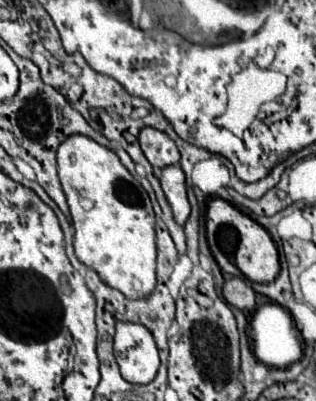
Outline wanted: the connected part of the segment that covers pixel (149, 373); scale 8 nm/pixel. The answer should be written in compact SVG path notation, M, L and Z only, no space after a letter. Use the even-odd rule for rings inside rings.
M118 323L114 335L114 355L126 381L136 385L146 385L154 381L160 359L156 343L144 325Z

